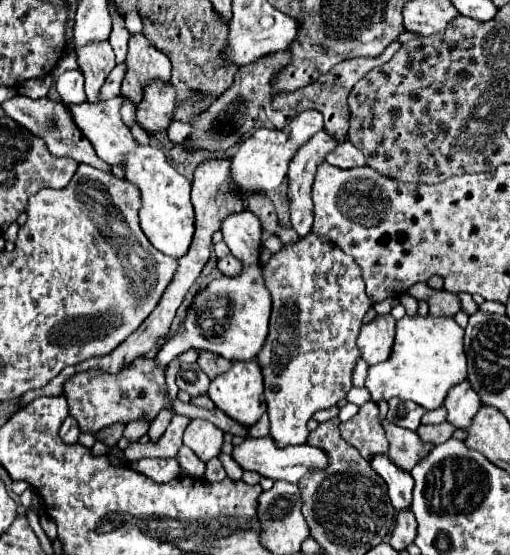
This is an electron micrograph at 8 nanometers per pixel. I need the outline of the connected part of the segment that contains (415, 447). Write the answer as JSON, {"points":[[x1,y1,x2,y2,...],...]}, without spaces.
{"points":[[387,419,381,421,385,433,387,433,387,441,389,441,389,453,387,457,393,461,393,465,397,465,403,471,411,471,415,467,415,463,419,463,423,457,429,455,429,451,433,447,425,445,417,433,407,431,399,425,389,423]]}

